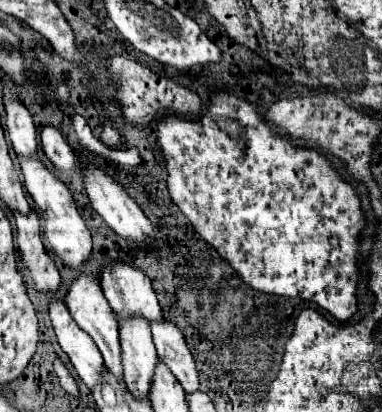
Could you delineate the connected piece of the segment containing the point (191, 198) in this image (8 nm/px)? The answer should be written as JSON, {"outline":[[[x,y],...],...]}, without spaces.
{"outline":[[[219,94],[199,120],[165,118],[159,122],[157,140],[167,162],[167,188],[173,202],[189,218],[199,236],[233,264],[239,278],[255,290],[301,296],[325,308],[339,322],[357,312],[357,236],[363,214],[357,192],[315,150],[305,150],[281,140],[249,102]]]}

